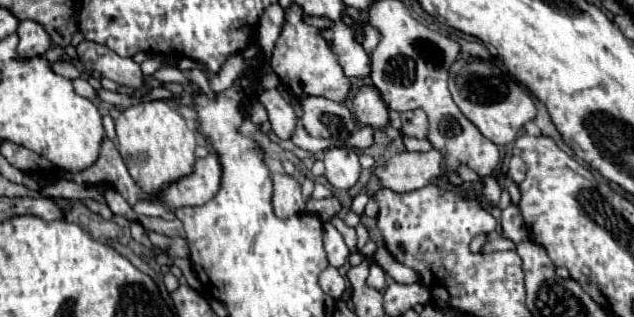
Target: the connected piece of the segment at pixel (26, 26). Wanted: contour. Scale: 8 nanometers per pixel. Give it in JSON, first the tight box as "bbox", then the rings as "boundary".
{"bbox":[17,21,51,57],"boundary":[[[21,21],[19,23],[19,29],[17,29],[17,35],[19,35],[19,45],[17,45],[17,53],[21,57],[33,57],[33,55],[43,55],[49,45],[51,45],[51,39],[49,35],[45,33],[45,29],[35,23],[35,21]]]}

